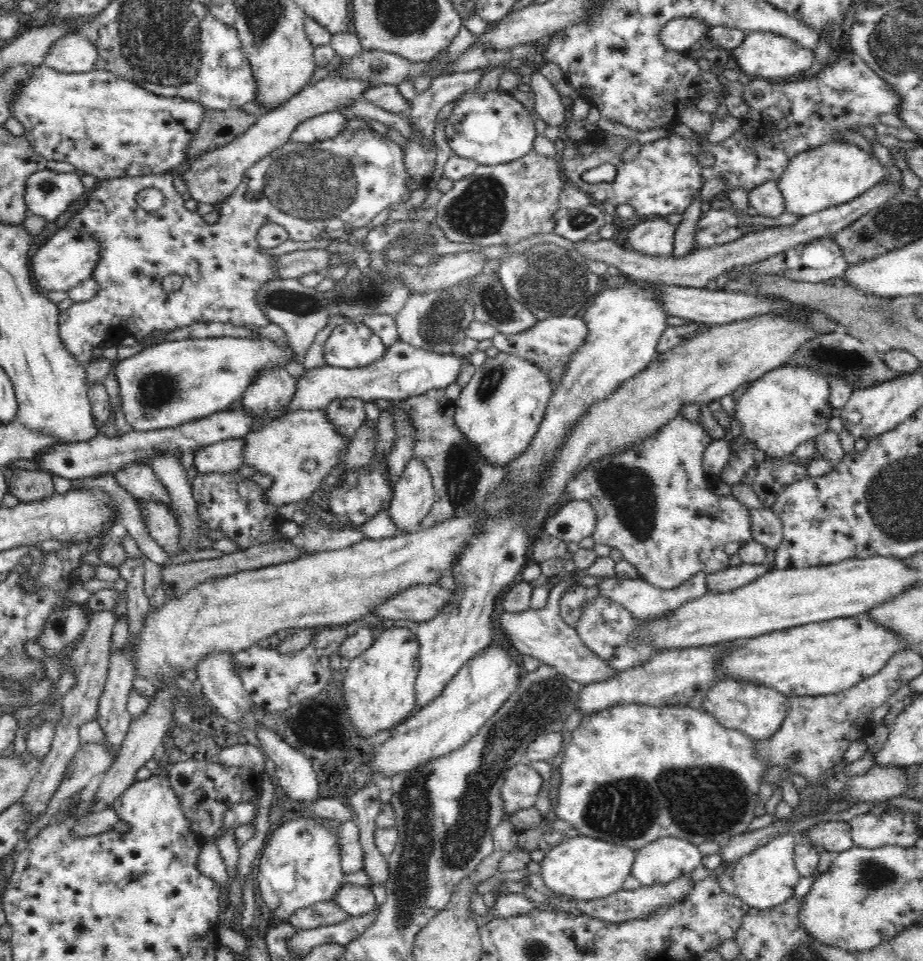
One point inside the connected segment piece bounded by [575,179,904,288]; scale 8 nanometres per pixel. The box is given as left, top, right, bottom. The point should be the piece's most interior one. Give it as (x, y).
(696, 269)

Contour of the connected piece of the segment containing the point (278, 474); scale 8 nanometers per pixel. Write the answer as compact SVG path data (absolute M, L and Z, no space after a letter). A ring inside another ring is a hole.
M326 409L286 411L270 424L250 430L244 439L246 439L244 464L254 467L260 474L274 477L272 486L265 492L270 505L276 505L278 508L288 503L297 505L301 500L310 499L322 486L326 476L330 476L334 466L342 462L340 456L350 444L348 438L328 419ZM306 460L316 461L315 470L307 472L302 468Z

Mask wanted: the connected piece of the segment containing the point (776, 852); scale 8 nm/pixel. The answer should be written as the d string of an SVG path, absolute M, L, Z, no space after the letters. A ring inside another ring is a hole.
M784 833L740 858L734 865L732 876L736 885L735 894L740 897L740 900L752 908L764 910L784 904L790 899L798 880L802 877L794 863L794 851L797 843L798 839L794 839L794 834Z

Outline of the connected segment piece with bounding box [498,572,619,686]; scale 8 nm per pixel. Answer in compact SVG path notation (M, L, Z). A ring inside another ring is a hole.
M572 574L572 578L560 581L552 589L552 594L546 607L541 610L526 610L518 614L504 612L498 616L499 630L506 634L510 646L521 655L526 655L538 659L541 664L554 667L560 675L572 679L580 686L590 683L605 681L619 673L618 670L608 666L606 661L602 661L594 652L588 651L586 644L578 636L577 631L564 622L560 615L560 600L567 588L577 584L583 574Z

